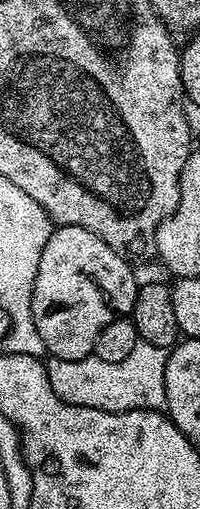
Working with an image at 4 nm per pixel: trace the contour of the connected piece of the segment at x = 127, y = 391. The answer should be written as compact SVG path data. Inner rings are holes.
M139 341L125 356L125 360L117 360L117 364L109 364L109 360L97 357L81 360L61 360L48 357L45 365L49 384L53 384L53 392L61 400L69 404L77 404L85 408L97 408L105 412L125 412L126 410L157 410L167 409L165 396L165 364L168 351L162 346L154 346Z

